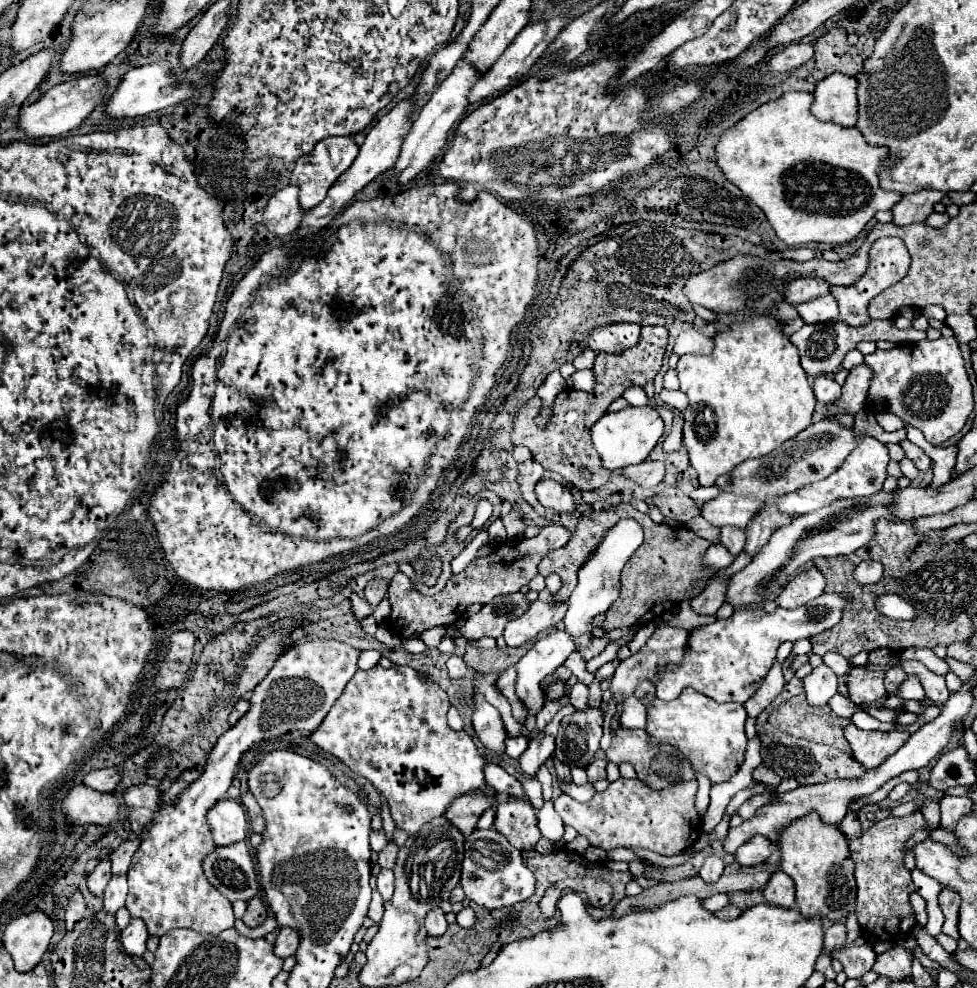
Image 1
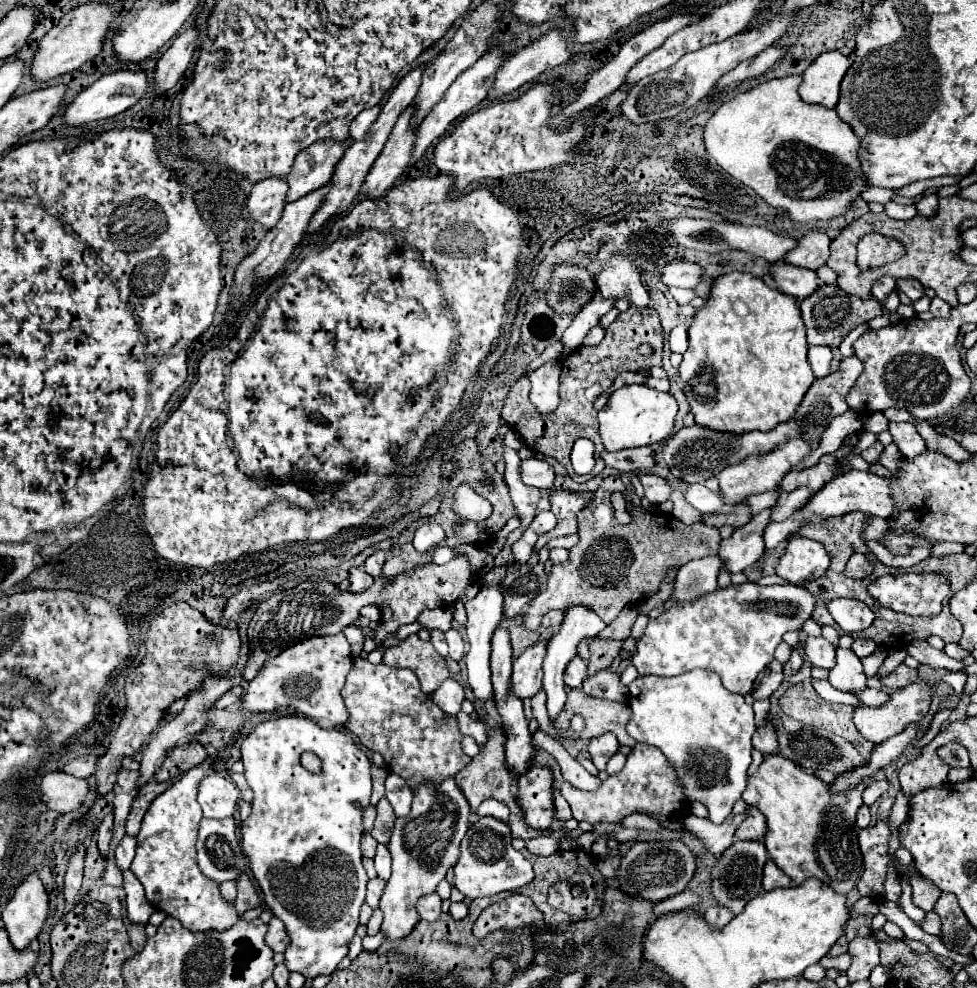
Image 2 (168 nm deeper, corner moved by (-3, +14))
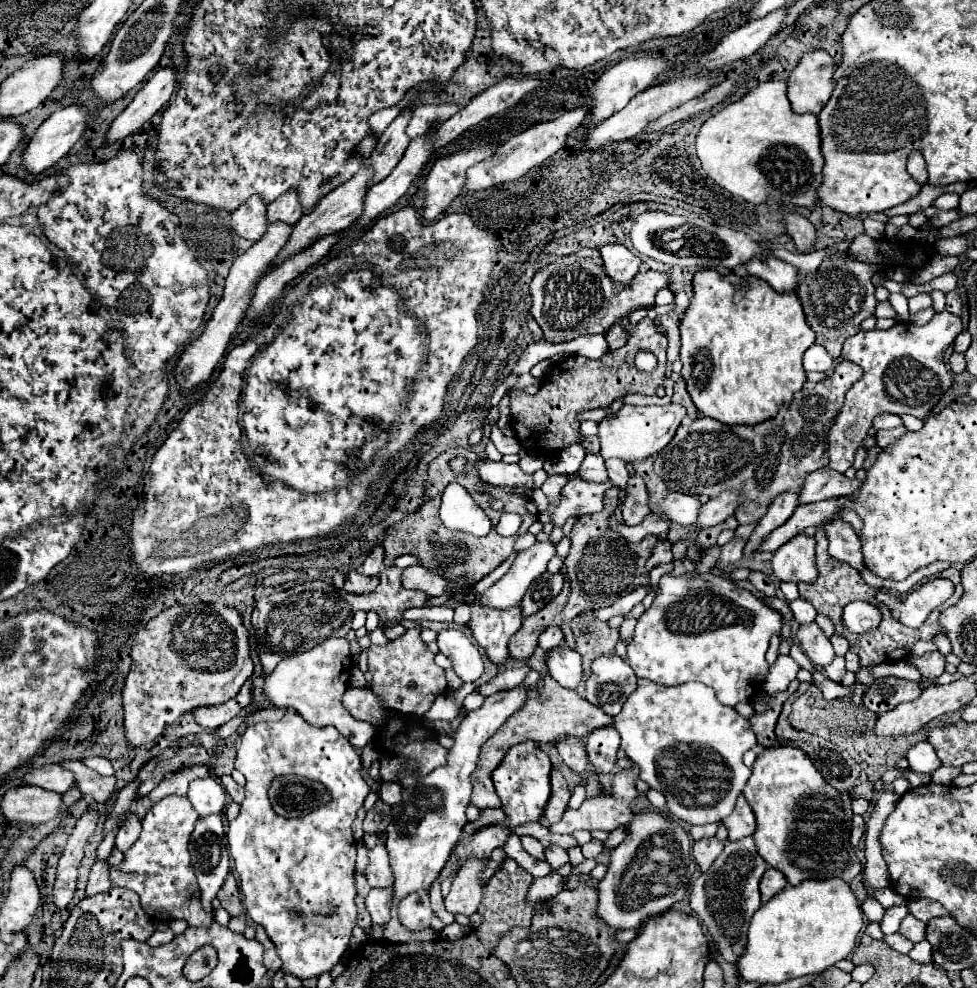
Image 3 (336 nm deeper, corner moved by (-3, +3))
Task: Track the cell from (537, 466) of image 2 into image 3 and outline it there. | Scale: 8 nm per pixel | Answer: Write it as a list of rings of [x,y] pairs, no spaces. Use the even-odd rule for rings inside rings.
[[[480,458],[476,460],[476,474],[478,478],[482,478],[482,482],[488,484],[504,484],[510,488],[518,488],[524,484],[532,484],[532,476],[524,474],[518,464],[506,464],[506,462],[492,462],[488,458]]]

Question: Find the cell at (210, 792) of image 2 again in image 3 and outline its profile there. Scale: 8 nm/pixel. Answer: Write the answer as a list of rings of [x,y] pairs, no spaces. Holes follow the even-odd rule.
[[[212,776],[192,780],[188,788],[188,800],[200,816],[222,814],[226,808],[226,792],[222,784]]]

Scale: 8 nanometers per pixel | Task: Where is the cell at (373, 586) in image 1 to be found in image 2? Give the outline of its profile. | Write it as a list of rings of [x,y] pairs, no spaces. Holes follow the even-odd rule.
[[[376,551],[374,555],[370,555],[364,563],[364,571],[370,573],[374,579],[378,579],[382,575],[382,567],[384,567],[384,561],[386,561],[388,553],[386,551]]]

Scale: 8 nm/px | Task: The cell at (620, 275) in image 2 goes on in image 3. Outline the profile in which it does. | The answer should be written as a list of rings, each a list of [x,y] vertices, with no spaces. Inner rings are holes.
[[[604,244],[600,248],[600,252],[602,252],[602,260],[604,260],[604,270],[614,282],[628,284],[634,278],[634,274],[638,272],[640,258],[636,254],[632,254],[626,246]]]

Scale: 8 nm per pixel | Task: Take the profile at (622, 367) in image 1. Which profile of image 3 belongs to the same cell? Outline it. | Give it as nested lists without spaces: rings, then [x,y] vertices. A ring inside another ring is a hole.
[[[628,318],[620,322],[628,332],[630,340],[626,346],[618,350],[610,350],[600,360],[588,360],[584,356],[570,356],[562,362],[556,362],[548,368],[546,380],[540,386],[540,390],[534,396],[524,394],[522,390],[510,392],[510,410],[512,410],[512,428],[516,432],[516,438],[528,448],[538,452],[544,458],[550,458],[558,454],[562,448],[570,446],[572,442],[580,442],[588,454],[600,452],[598,436],[580,438],[580,424],[578,424],[578,412],[592,410],[592,408],[608,408],[616,398],[622,398],[626,394],[654,394],[658,384],[664,382],[666,372],[666,336],[656,332],[656,326],[650,318],[644,318],[638,326],[630,326]],[[640,350],[648,350],[658,358],[658,366],[652,372],[638,370],[634,366],[634,358]]]

